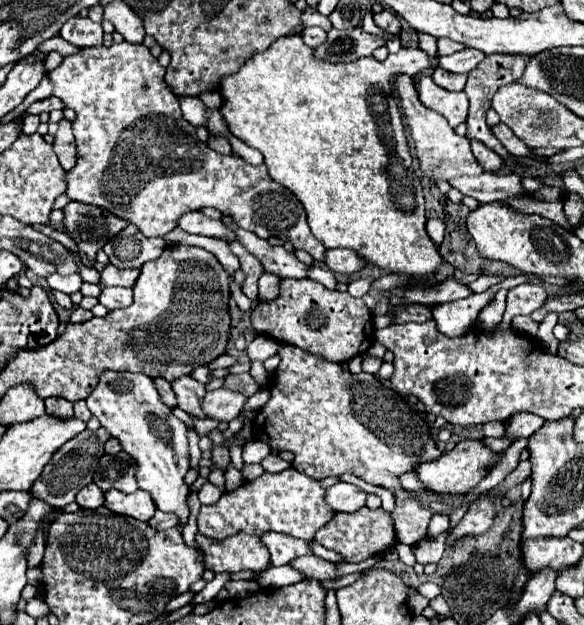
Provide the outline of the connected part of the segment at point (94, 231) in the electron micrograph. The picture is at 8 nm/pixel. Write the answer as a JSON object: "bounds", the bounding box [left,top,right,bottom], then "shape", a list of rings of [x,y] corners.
{"bounds":[63,201,127,265],"shape":[[[69,201],[63,207],[63,215],[65,233],[75,241],[79,253],[89,259],[89,265],[95,263],[97,251],[101,251],[109,239],[127,227],[125,219],[79,201]]]}

